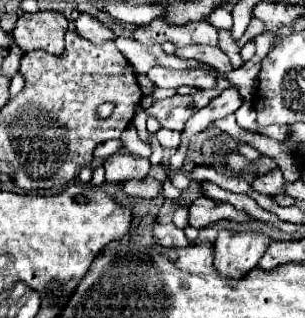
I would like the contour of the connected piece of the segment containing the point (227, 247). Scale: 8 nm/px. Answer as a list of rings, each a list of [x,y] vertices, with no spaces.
[[[220,231],[214,243],[214,269],[222,277],[240,279],[246,277],[260,261],[262,253],[270,245],[270,237],[260,233],[238,233]]]

